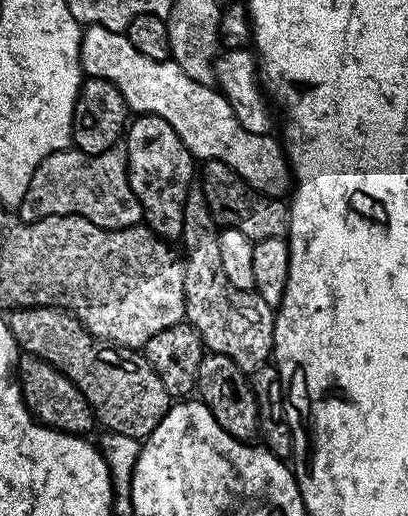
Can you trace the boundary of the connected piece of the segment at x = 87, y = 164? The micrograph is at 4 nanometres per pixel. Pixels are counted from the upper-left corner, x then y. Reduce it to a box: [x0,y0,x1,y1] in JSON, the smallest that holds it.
[18,145,144,231]

